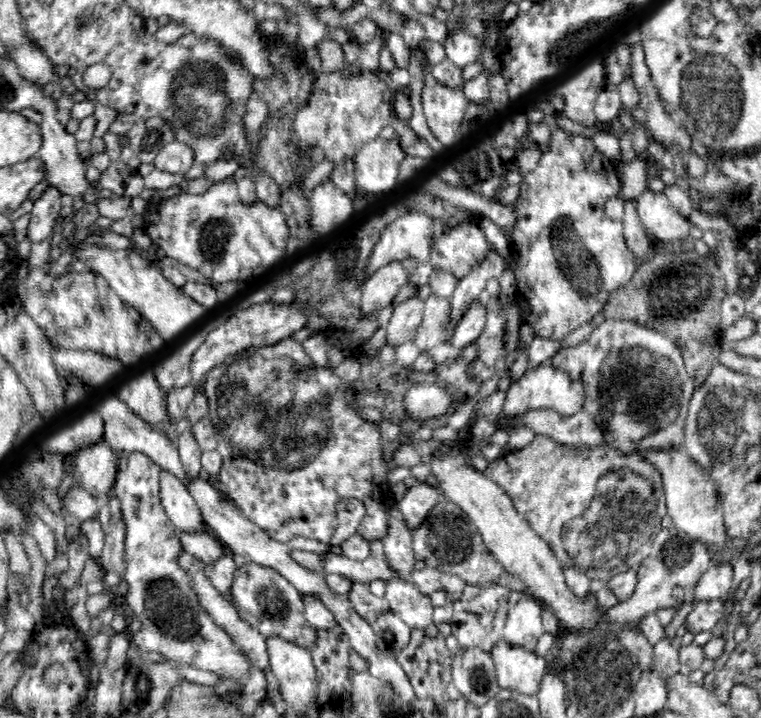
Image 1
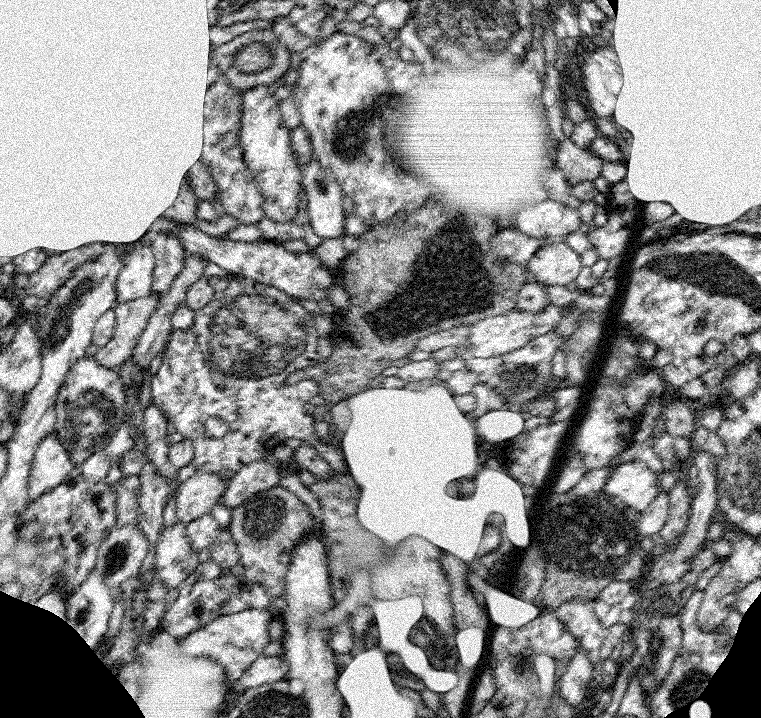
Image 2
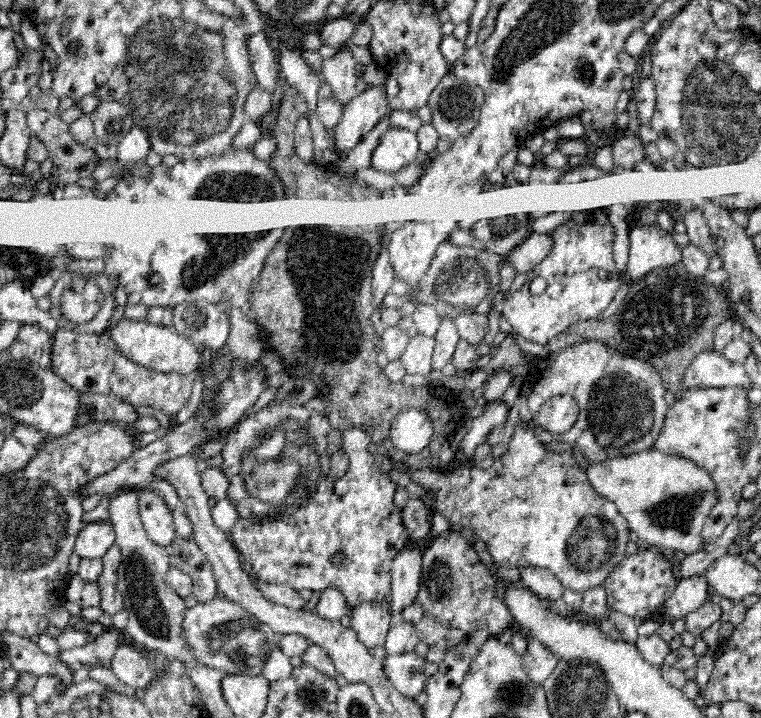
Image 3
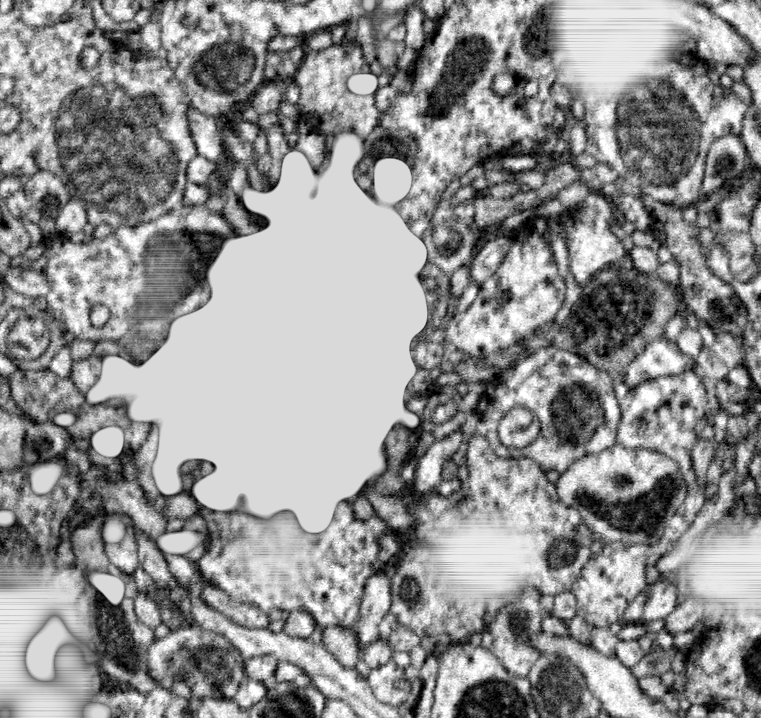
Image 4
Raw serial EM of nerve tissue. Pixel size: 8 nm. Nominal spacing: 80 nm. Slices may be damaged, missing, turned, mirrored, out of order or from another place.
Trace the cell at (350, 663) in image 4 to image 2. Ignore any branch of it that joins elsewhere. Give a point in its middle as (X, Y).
(197, 496)

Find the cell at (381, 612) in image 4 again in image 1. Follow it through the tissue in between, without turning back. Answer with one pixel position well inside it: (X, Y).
(423, 496)

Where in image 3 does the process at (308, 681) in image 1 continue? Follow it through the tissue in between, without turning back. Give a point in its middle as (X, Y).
(247, 695)

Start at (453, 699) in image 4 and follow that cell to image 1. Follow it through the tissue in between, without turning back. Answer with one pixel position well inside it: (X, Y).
(525, 625)

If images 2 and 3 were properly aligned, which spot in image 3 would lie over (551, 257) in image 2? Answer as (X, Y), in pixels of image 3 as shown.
(383, 151)

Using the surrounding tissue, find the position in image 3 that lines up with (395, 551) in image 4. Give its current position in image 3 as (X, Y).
(429, 535)

